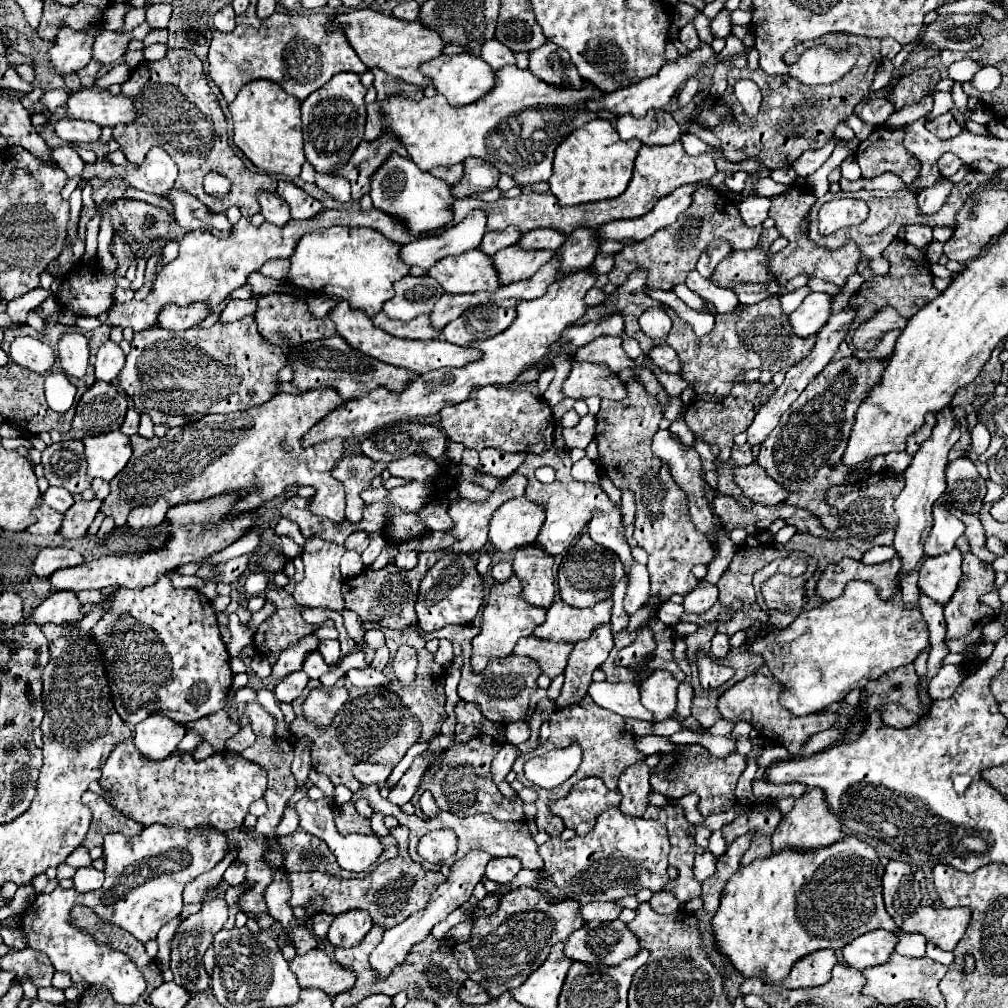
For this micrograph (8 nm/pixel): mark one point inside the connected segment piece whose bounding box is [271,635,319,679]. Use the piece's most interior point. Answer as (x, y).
(291, 657)

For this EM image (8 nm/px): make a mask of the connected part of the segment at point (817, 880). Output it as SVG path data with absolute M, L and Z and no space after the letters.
M853 835L843 837L835 845L819 851L799 853L785 849L777 855L755 859L751 865L741 867L725 885L721 905L711 919L715 949L735 967L741 977L759 977L765 983L777 983L789 975L795 961L813 951L843 949L859 935L875 929L899 933L901 929L885 911L881 883L857 883L861 875L883 875L883 865L879 863L875 849Z

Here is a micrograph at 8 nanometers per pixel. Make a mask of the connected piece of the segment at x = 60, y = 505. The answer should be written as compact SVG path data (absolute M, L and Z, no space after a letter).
M49 487L45 493L43 493L43 501L49 505L49 507L53 507L55 511L59 511L59 513L65 513L75 501L73 501L73 495L67 491L67 489L63 489L63 487Z

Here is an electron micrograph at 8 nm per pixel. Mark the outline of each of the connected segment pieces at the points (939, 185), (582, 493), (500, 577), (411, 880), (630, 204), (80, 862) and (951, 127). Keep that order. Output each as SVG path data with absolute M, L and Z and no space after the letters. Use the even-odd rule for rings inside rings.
M939 177L931 187L923 189L919 195L917 195L917 201L919 201L919 209L923 213L935 213L941 209L941 205L945 203L947 195L951 195L955 183L949 181L949 177Z
M547 449L543 455L527 455L523 465L517 469L517 473L525 475L529 479L527 483L527 491L525 491L525 497L531 499L533 503L543 503L545 511L547 511L547 519L543 523L543 529L539 531L537 535L537 545L541 545L543 551L547 551L549 555L559 555L563 553L569 545L575 543L577 535L583 531L583 527L589 523L591 519L591 511L595 509L601 509L603 513L611 511L613 509L613 503L611 499L607 497L607 493L599 487L599 485L593 485L593 483L579 483L571 477L571 459L569 459L569 451L565 449ZM541 465L549 465L555 469L557 477L553 483L541 483L535 479L535 469L541 467Z
M499 561L499 563L495 563L495 565L491 567L491 573L493 573L493 579L497 579L497 581L507 581L507 579L511 577L511 573L513 573L511 561Z
M399 825L395 829L391 829L391 835L397 839L397 849L399 855L393 859L383 861L375 871L371 871L367 877L363 879L341 879L341 877L329 877L321 871L305 871L305 873L283 873L287 875L289 883L291 883L291 905L305 905L309 899L313 899L315 895L323 895L325 897L325 905L321 907L321 911L325 913L345 913L349 909L361 907L361 909L369 909L373 923L385 925L387 929L405 921L411 913L423 909L427 905L427 901L431 899L431 895L435 893L435 889L443 883L445 875L443 873L433 873L421 867L421 863L415 863L409 853L407 853L407 841L409 841L409 829Z
M675 141L671 145L665 147L651 147L651 145L643 145L639 149L639 155L635 159L635 171L633 177L629 181L629 187L623 195L615 197L615 199L607 199L607 201L595 201L595 203L583 203L583 205L575 205L575 207L561 207L555 199L555 195L551 193L533 193L529 187L523 189L523 193L515 199L499 199L497 203L485 203L473 197L467 199L457 199L451 207L453 211L453 219L447 227L455 227L455 223L463 221L473 209L481 209L487 211L487 229L489 231L505 231L507 227L515 227L519 233L527 233L539 227L551 227L563 235L579 229L579 227L599 227L601 223L609 223L613 219L633 219L633 217L641 217L645 213L649 213L655 203L659 199L663 199L665 195L669 195L671 191L675 191L681 185L687 183L697 183L701 179L711 181L711 177L717 173L713 157L711 155L701 155L701 157L689 157L681 145L681 141Z
M77 847L67 859L65 859L67 865L71 867L83 867L83 865L91 865L91 857L89 857L89 851L87 847Z
M951 113L939 115L939 117L935 117L933 121L927 121L925 127L927 127L933 135L937 135L937 137L941 137L941 139L949 139L949 137L955 137L955 135L961 133L961 127L959 127L959 123L953 119Z

